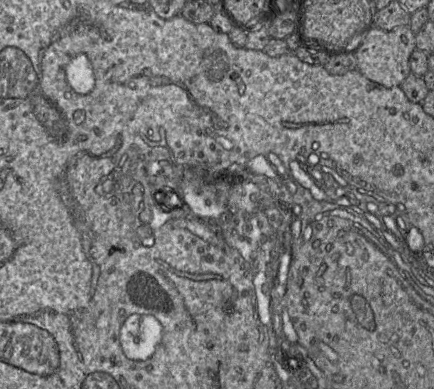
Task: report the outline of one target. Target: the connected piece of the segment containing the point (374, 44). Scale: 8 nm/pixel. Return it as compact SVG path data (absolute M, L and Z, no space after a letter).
M399 26L392 30L374 27L367 33L361 46L352 53L356 57L357 70L361 74L372 82L392 88L401 85L411 74L409 60L415 49L415 32L409 26Z

